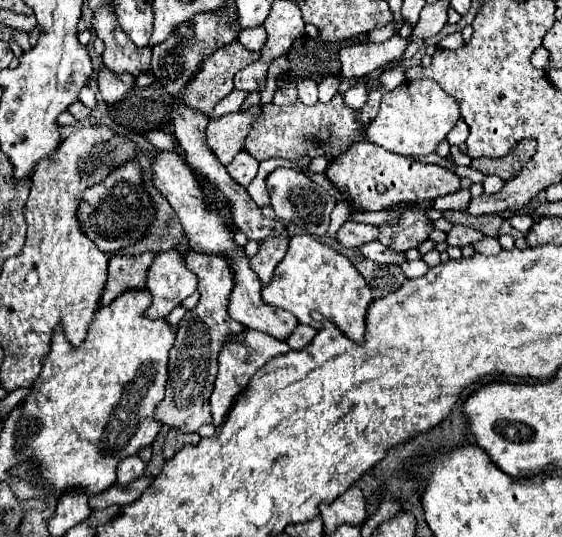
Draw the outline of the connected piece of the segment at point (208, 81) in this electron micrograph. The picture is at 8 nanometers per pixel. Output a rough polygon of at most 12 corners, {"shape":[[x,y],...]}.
{"shape":[[240,41],[204,59],[186,103],[206,115],[234,89],[236,71],[260,59]]}

